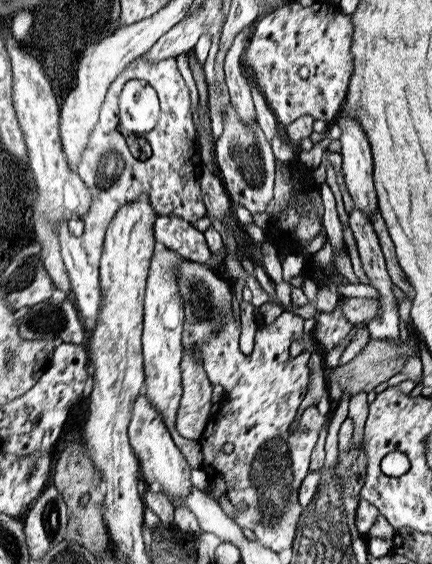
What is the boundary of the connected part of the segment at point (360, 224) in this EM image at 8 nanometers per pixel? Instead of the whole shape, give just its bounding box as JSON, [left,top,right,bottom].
[348,208,402,338]

